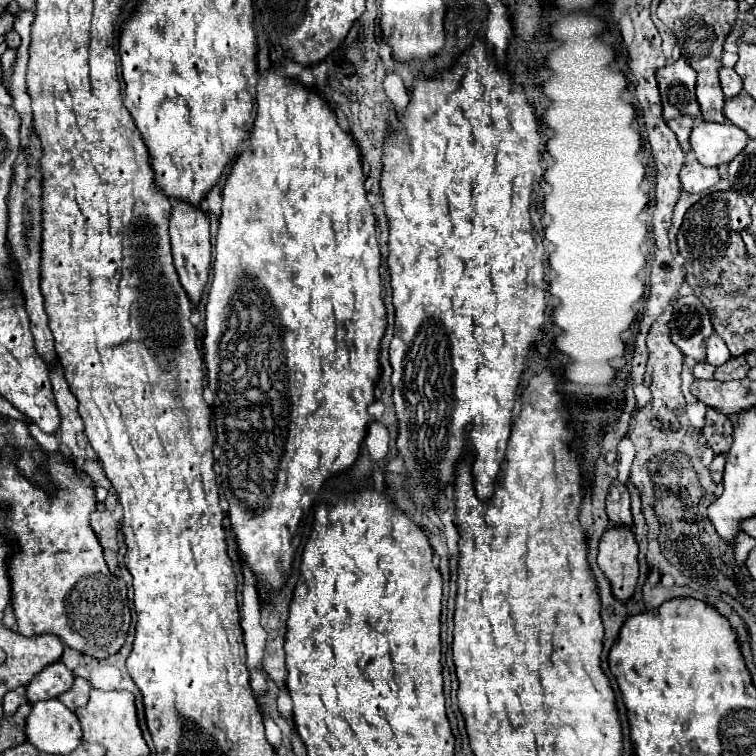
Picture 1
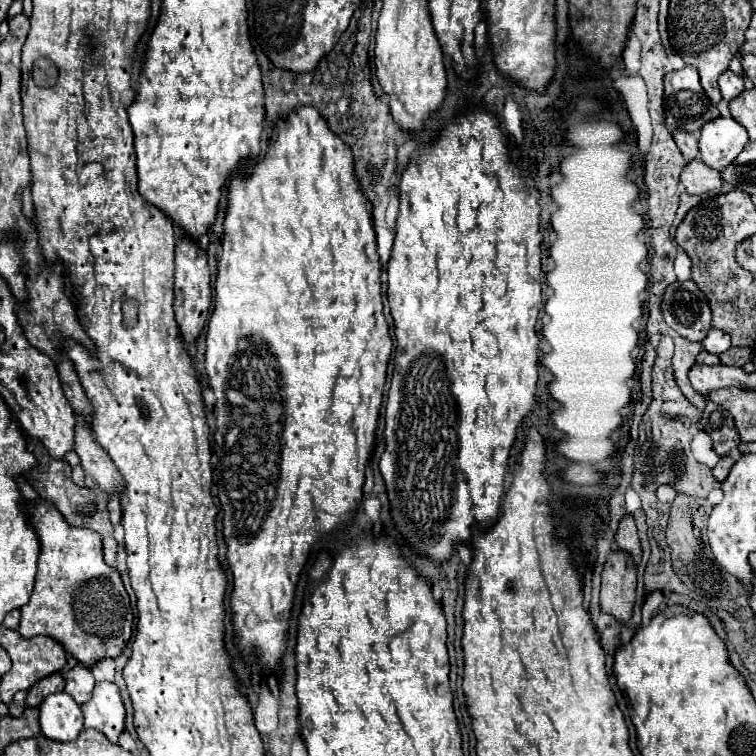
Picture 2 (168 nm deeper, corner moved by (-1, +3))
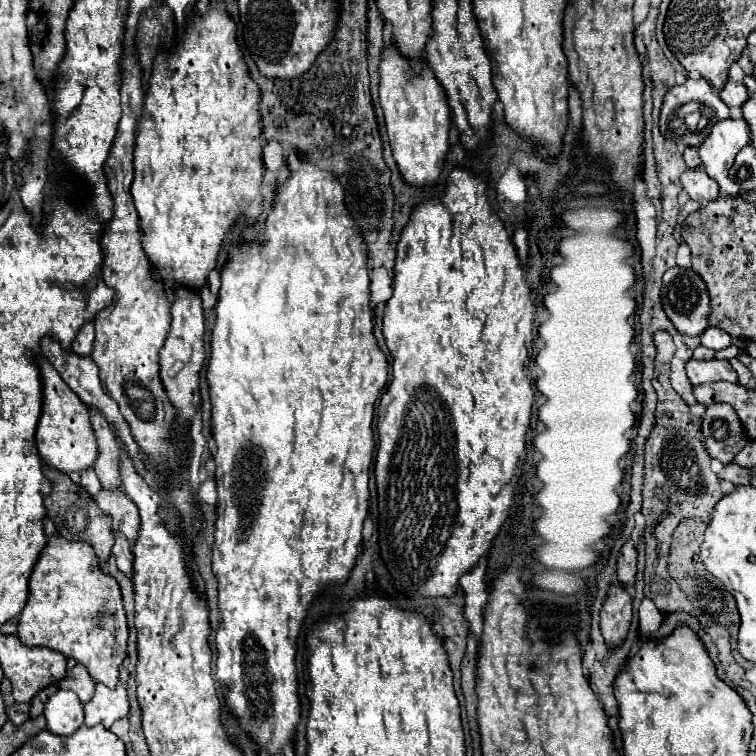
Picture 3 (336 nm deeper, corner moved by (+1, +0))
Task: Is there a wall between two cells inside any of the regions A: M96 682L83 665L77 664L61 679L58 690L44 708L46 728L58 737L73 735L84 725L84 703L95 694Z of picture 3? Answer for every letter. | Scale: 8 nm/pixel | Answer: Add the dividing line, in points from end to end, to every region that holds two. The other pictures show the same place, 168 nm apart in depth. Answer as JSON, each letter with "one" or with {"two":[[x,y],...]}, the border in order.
{"A":{"two":[[58,688],[72,690],[83,704]]}}

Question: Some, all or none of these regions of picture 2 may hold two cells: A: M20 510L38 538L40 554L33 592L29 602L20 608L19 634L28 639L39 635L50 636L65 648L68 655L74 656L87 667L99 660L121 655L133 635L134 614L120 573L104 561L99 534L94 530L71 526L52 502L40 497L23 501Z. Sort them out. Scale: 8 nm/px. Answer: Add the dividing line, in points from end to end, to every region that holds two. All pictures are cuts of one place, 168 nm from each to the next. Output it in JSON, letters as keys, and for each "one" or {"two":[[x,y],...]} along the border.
{"A":"one"}

